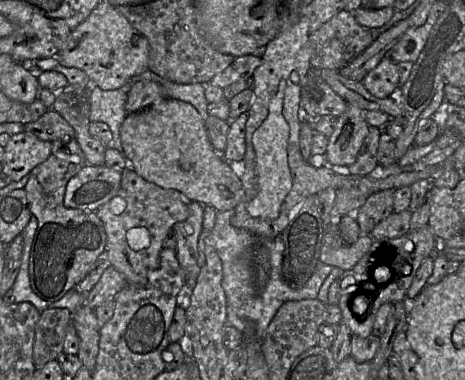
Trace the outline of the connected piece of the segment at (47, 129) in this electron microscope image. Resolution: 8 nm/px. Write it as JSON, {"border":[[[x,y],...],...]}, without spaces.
{"border":[[[48,109],[36,121],[24,124],[24,131],[33,133],[43,141],[68,142],[75,139],[73,127],[53,109]]]}

